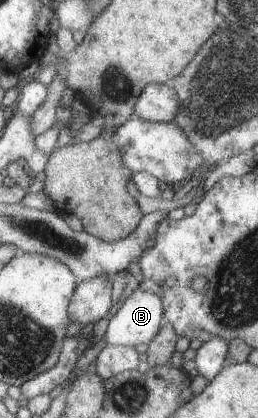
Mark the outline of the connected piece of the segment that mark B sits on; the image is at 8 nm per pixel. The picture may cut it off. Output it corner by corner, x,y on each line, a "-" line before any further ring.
137,287
121,300
121,307
108,320
106,344
135,347
148,343
164,322
160,296

